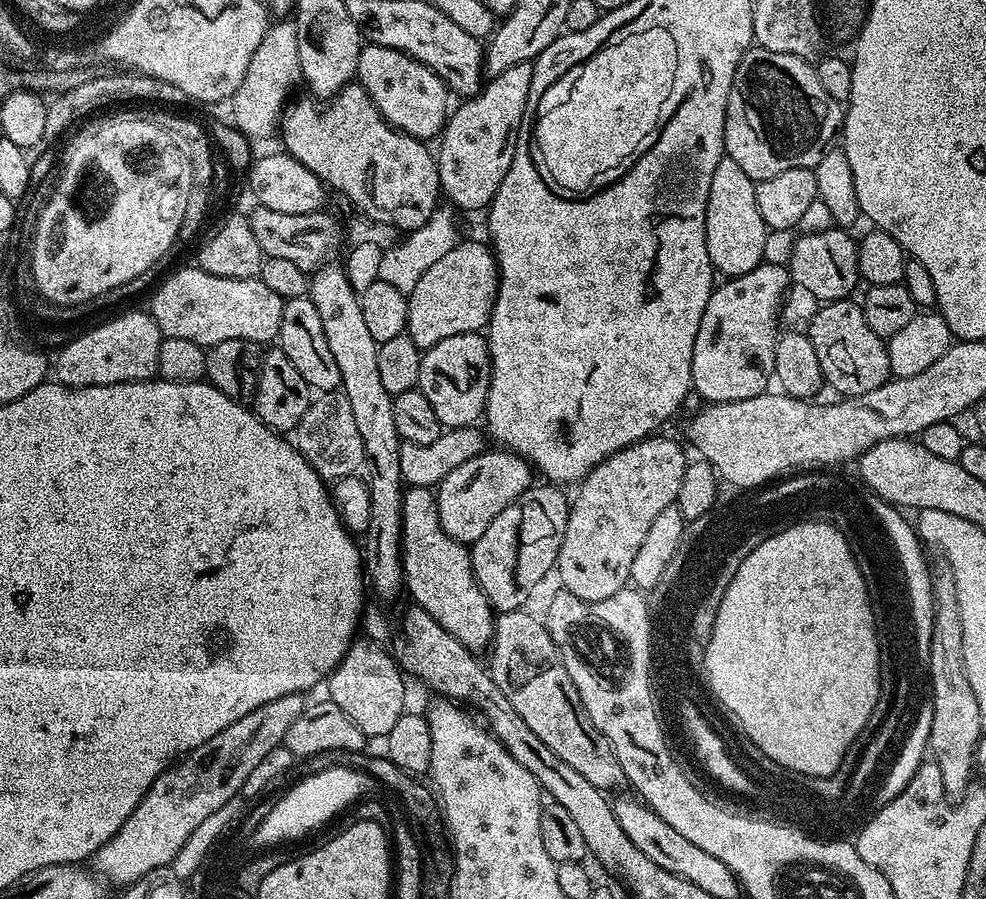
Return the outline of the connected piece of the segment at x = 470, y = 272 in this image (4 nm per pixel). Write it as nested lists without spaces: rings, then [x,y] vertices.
[[[461,239],[426,274],[422,274],[418,286],[407,293],[408,327],[406,335],[421,350],[442,342],[442,338],[454,338],[454,334],[483,333],[492,317],[496,291],[500,285],[500,271],[496,268],[496,253],[487,243]]]

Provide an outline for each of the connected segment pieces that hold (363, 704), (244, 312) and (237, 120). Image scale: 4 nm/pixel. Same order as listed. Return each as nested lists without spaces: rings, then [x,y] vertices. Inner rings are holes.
[[[367,638],[353,640],[352,645],[346,650],[342,662],[338,662],[338,666],[328,675],[326,681],[327,699],[332,700],[334,706],[338,706],[338,710],[342,710],[342,714],[346,714],[346,718],[350,718],[350,722],[354,722],[354,726],[358,726],[358,730],[362,730],[362,734],[366,738],[372,738],[372,736],[387,738],[390,729],[398,723],[398,718],[402,718],[406,711],[406,705],[404,705],[405,673],[396,663],[391,651],[385,645],[383,648],[382,645],[383,643]]]
[[[199,266],[191,267],[170,273],[152,296],[150,315],[165,337],[186,338],[201,346],[230,338],[253,340],[264,346],[279,337],[285,299],[265,282],[259,278],[218,278],[218,274],[206,274]]]
[[[295,21],[273,23],[247,66],[246,75],[238,90],[230,98],[231,121],[251,140],[268,138],[277,133],[280,117],[291,97],[296,82],[301,81],[301,63],[298,62],[298,36]]]

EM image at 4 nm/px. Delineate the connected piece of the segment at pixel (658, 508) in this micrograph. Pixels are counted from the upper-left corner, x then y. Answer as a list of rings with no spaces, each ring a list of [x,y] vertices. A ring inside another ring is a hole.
[[[653,434],[626,446],[579,481],[575,489],[576,497],[573,495],[570,500],[566,534],[556,559],[555,571],[560,572],[563,591],[574,594],[580,600],[598,602],[602,598],[610,598],[610,594],[629,583],[630,566],[634,566],[638,546],[642,546],[646,533],[650,531],[650,522],[654,522],[662,510],[675,505],[678,490],[682,486],[682,474],[690,462],[689,457],[684,457],[685,445],[664,435]]]

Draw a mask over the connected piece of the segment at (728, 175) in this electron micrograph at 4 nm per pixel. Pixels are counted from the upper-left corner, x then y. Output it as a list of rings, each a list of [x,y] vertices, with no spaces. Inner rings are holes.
[[[725,154],[718,162],[714,170],[714,175],[710,178],[710,194],[706,202],[706,250],[710,254],[710,262],[717,273],[721,272],[721,277],[731,278],[750,274],[750,270],[760,268],[765,263],[764,251],[766,250],[766,238],[770,229],[766,222],[762,222],[762,213],[758,210],[758,201],[754,199],[756,181],[738,166]]]

